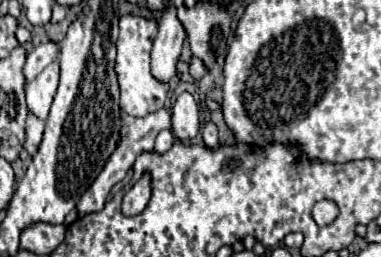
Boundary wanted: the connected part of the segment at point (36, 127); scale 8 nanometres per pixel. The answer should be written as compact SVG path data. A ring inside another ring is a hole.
M29 114L27 120L25 120L25 132L27 132L27 138L25 138L25 150L29 152L29 156L33 156L41 144L41 136L43 136L43 126L45 122L39 120L37 116Z

